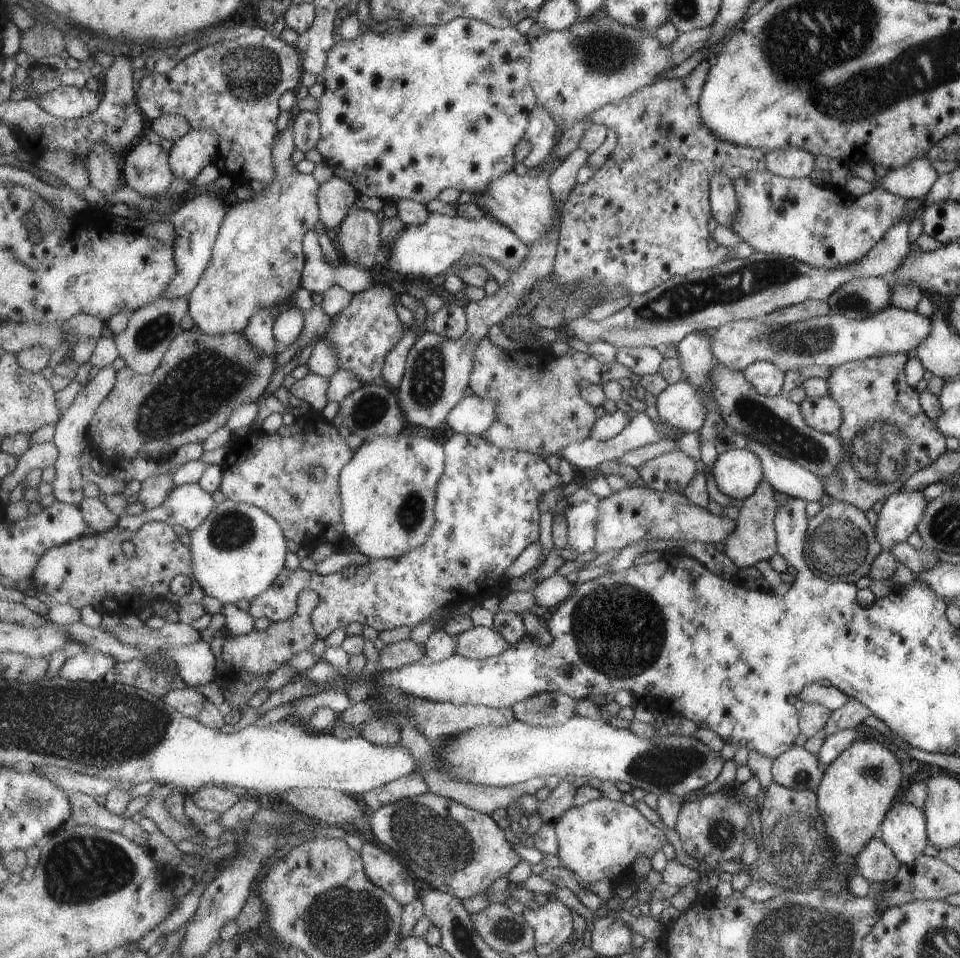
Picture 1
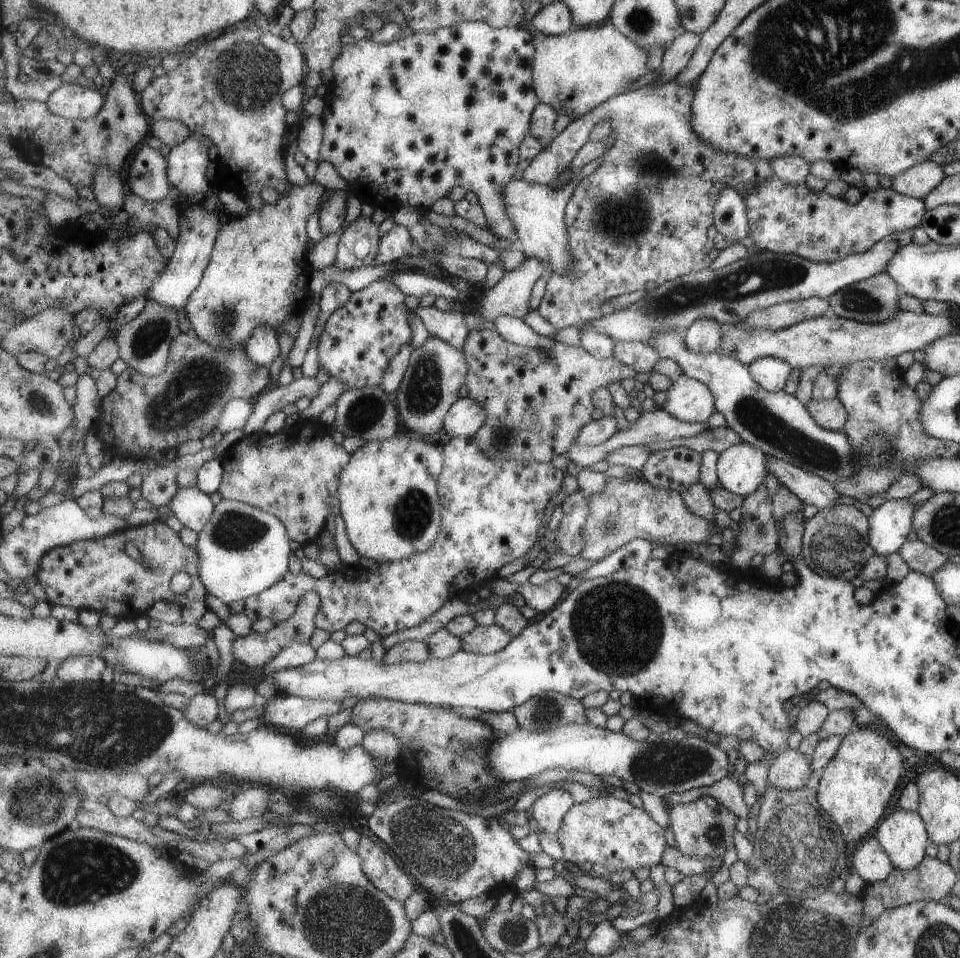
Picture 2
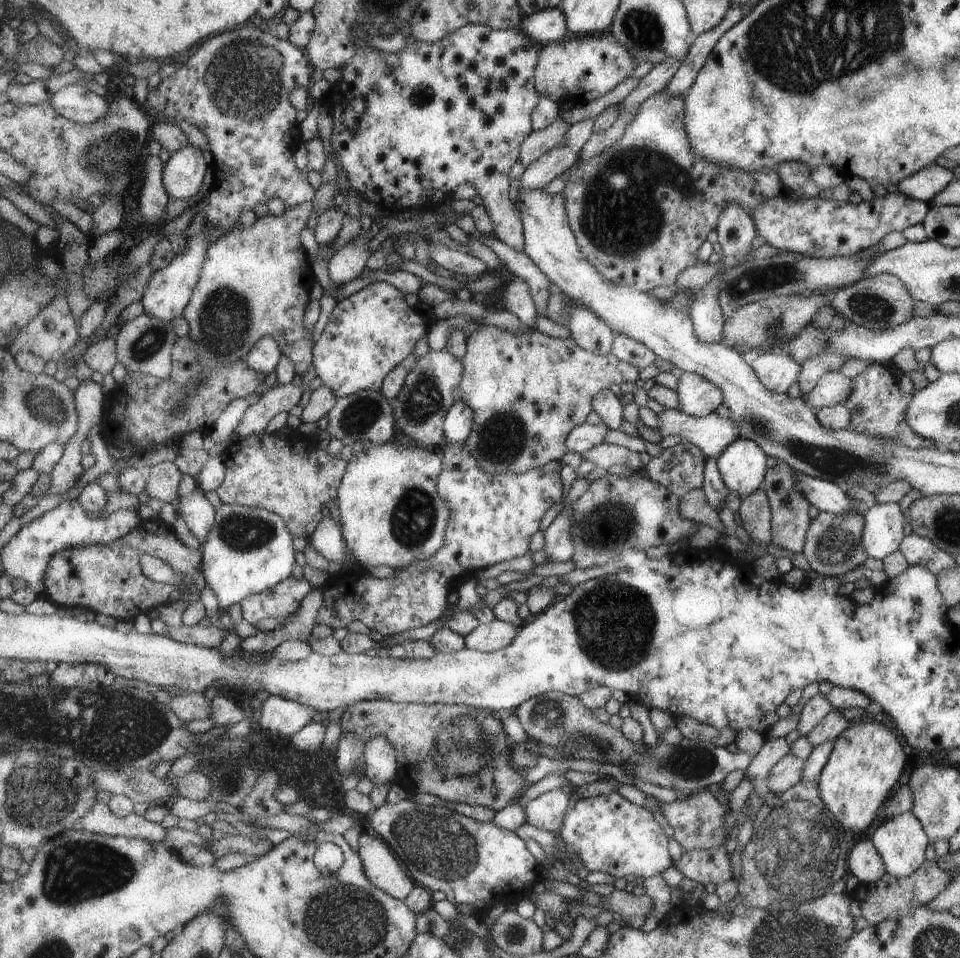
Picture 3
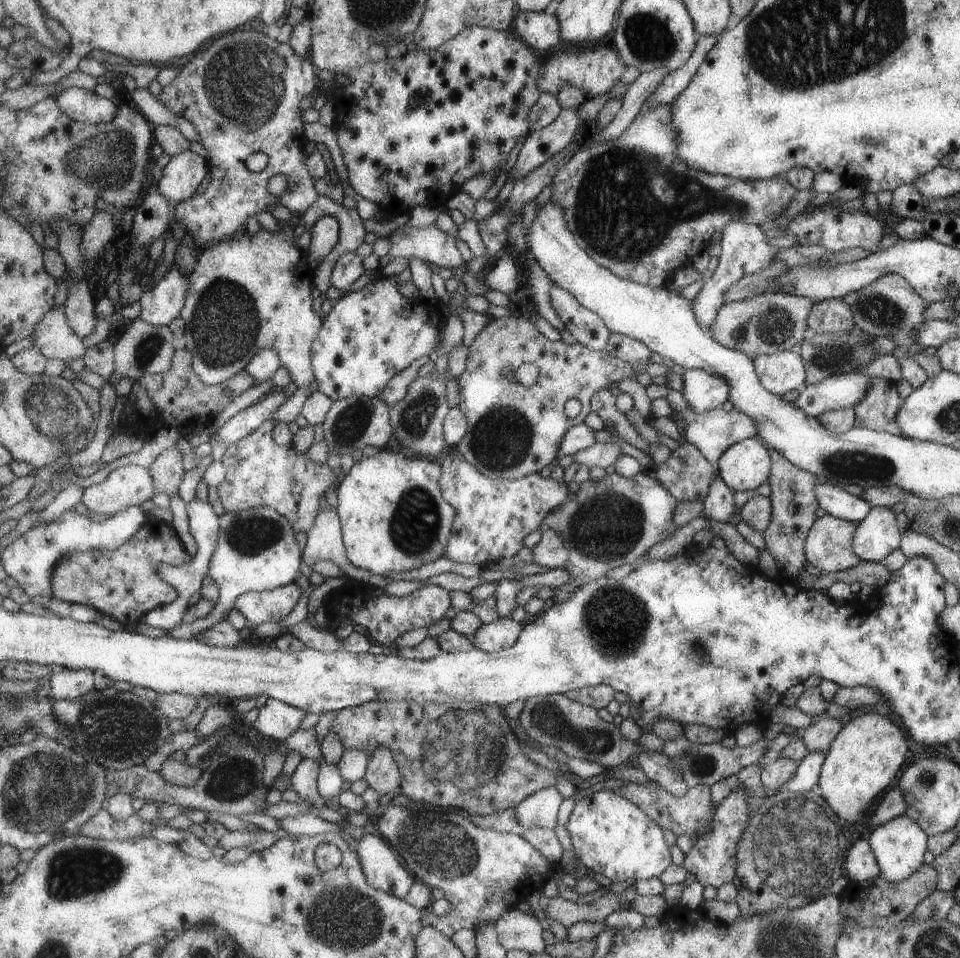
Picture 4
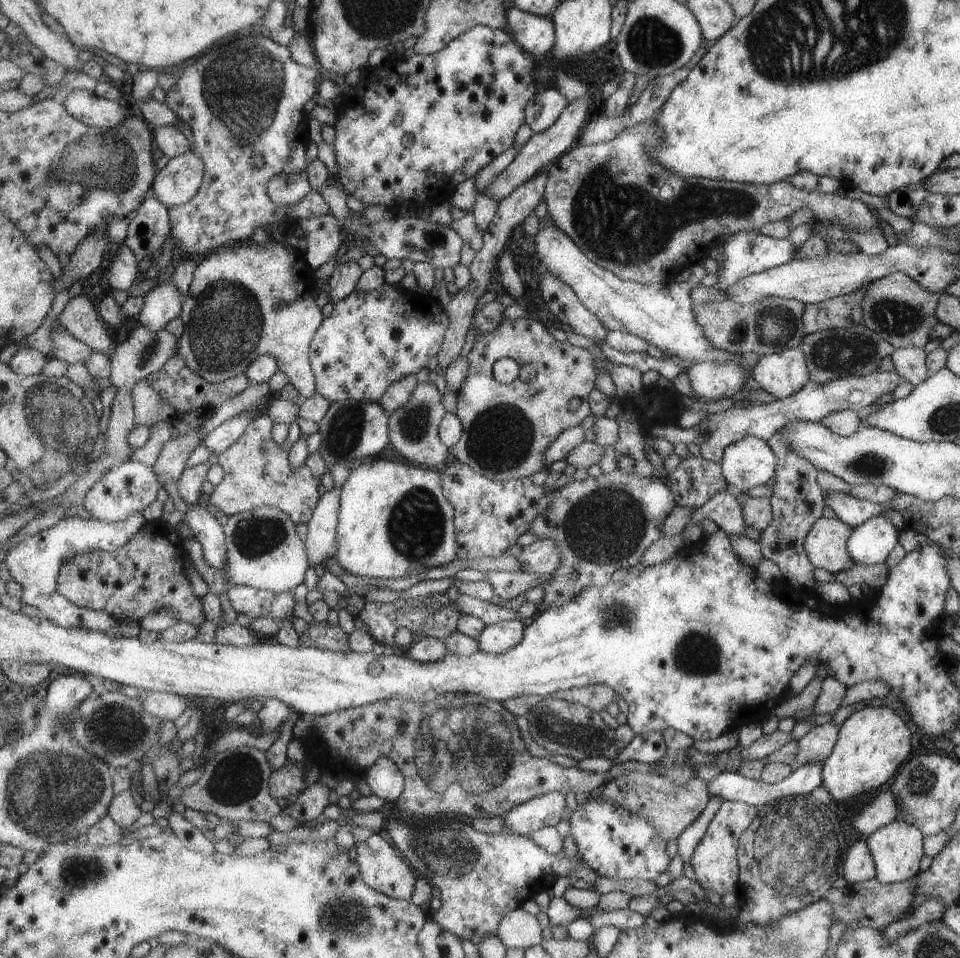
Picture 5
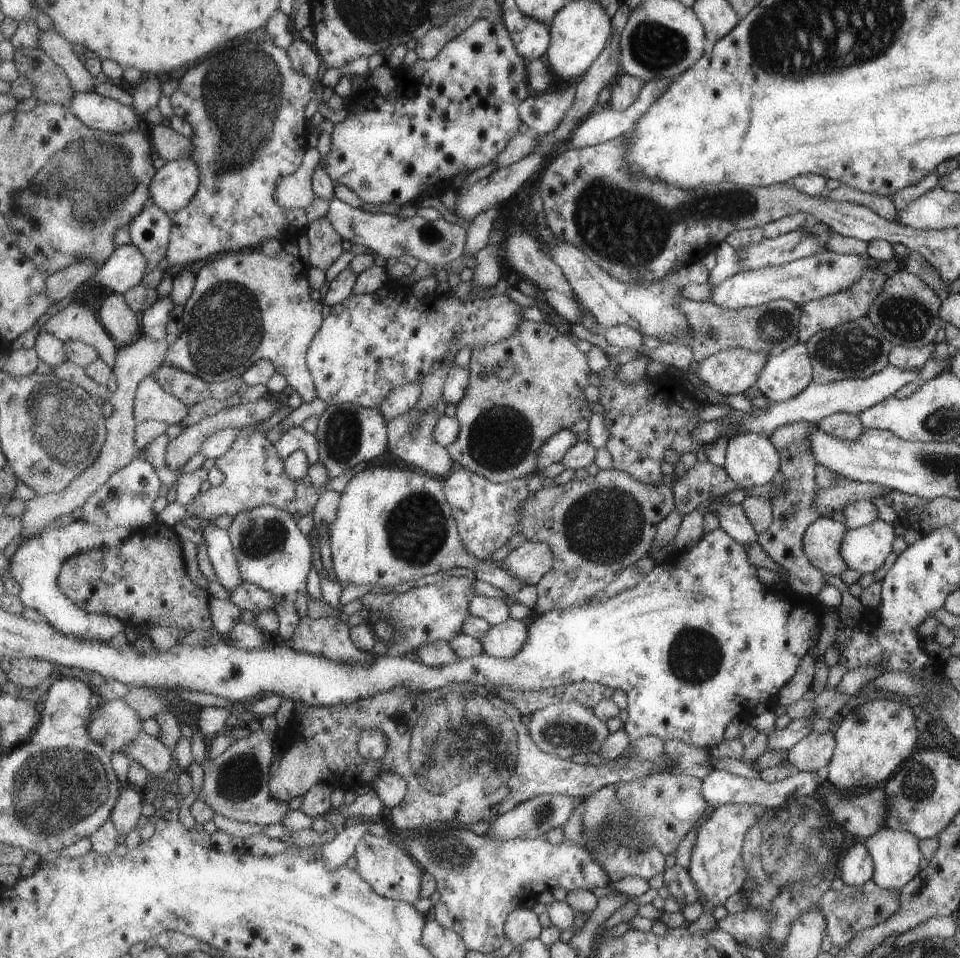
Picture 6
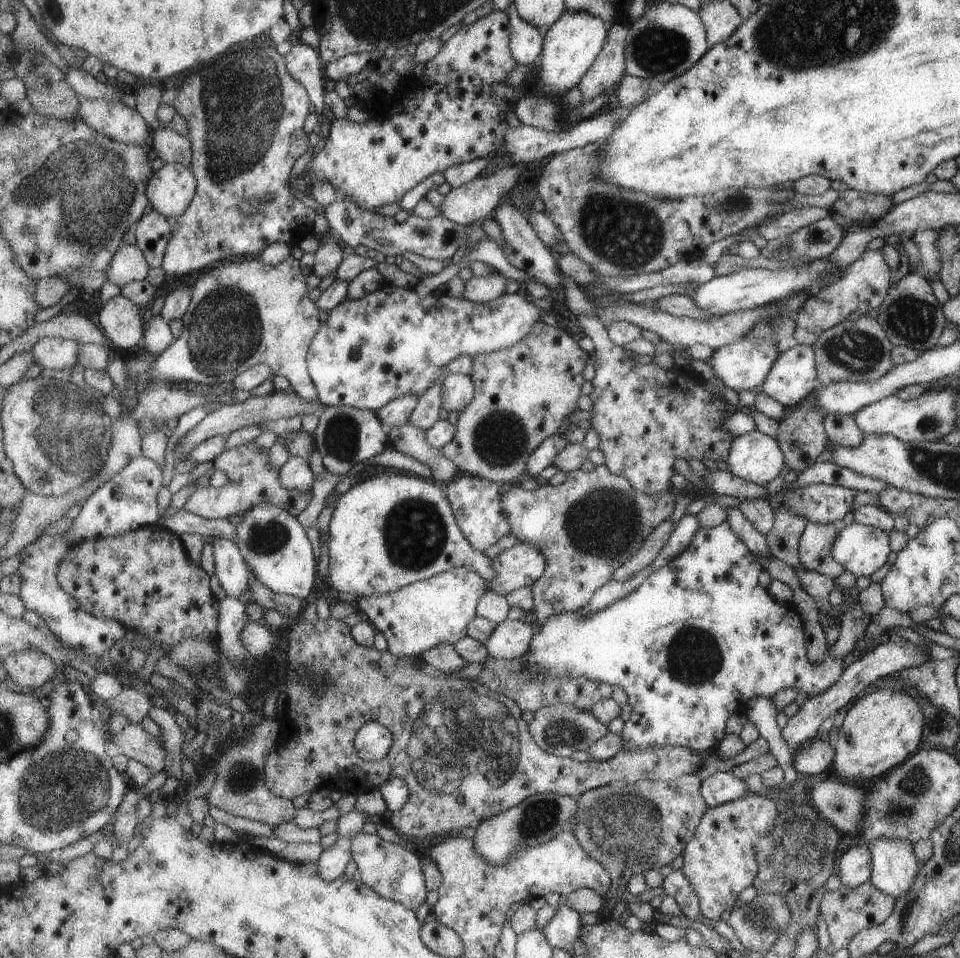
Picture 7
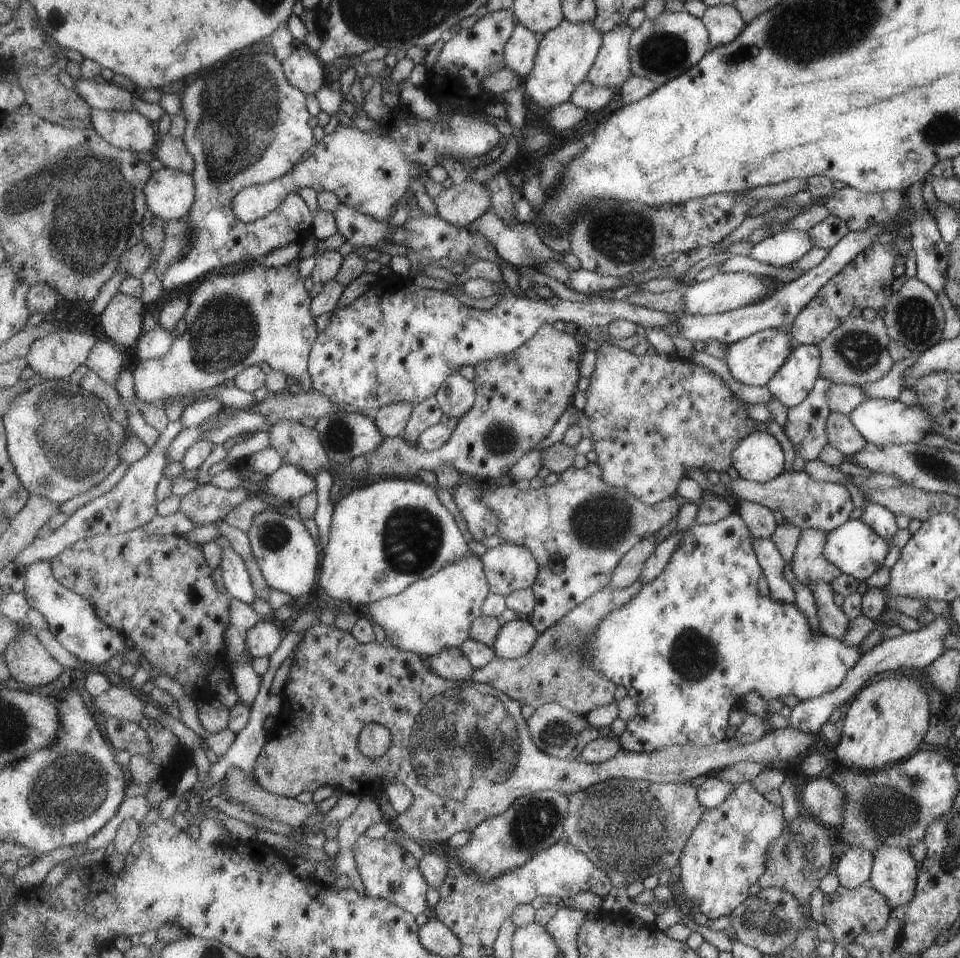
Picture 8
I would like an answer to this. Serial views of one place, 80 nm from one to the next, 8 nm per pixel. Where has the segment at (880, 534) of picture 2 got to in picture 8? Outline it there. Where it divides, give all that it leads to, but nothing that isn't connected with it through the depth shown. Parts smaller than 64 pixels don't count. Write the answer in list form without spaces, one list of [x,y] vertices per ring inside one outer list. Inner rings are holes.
[[[847,519],[836,529],[827,532],[823,554],[831,564],[834,564],[841,573],[855,577],[859,582],[876,572],[883,564],[887,555],[887,541],[879,537],[873,529],[863,524],[861,519]]]

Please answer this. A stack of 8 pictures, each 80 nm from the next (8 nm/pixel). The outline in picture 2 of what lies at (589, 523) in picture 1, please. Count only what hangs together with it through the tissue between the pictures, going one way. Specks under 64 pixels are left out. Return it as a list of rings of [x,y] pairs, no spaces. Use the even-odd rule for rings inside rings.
[[[579,490],[570,494],[561,504],[565,513],[558,532],[548,536],[559,546],[562,554],[567,556],[581,556],[586,547],[584,539],[584,528],[586,527],[590,506],[588,494]]]

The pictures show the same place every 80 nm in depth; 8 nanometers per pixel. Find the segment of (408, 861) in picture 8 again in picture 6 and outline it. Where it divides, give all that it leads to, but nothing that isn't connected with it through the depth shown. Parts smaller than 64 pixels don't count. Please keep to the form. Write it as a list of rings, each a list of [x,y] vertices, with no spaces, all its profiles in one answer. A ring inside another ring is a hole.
[[[365,833],[356,846],[354,856],[357,860],[356,870],[382,897],[414,904],[422,894],[422,876],[425,873],[418,862],[399,844],[391,842],[388,837]]]

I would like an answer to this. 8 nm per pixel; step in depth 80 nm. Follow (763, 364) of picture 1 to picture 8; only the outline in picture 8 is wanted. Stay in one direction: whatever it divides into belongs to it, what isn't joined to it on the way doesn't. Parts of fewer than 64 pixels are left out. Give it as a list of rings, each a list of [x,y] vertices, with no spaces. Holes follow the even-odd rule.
[[[795,345],[787,360],[765,384],[770,396],[787,408],[801,403],[819,377],[820,354],[817,345]]]

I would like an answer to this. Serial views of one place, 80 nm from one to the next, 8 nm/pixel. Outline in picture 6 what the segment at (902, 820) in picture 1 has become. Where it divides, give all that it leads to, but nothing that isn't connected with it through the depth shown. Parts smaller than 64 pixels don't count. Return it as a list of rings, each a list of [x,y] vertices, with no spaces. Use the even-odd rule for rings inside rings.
[[[885,826],[868,836],[864,845],[872,858],[872,881],[881,888],[899,892],[900,888],[909,883],[918,874],[917,870],[920,869],[917,868],[917,864],[921,860],[918,840],[919,838],[910,832],[888,829]]]

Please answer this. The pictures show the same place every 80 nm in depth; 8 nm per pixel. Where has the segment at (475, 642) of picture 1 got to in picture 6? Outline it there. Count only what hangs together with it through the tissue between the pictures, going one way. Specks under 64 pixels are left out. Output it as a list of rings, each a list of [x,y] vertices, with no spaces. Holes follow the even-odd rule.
[[[513,617],[492,626],[481,640],[484,651],[502,659],[515,656],[531,636],[530,628],[529,621],[520,621]]]

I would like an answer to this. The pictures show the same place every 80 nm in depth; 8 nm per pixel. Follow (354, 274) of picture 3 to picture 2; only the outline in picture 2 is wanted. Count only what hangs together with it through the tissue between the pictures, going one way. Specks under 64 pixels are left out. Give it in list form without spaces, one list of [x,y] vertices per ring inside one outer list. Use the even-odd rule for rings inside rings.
[[[360,214],[341,235],[335,265],[344,269],[375,266],[381,241],[379,225]]]

